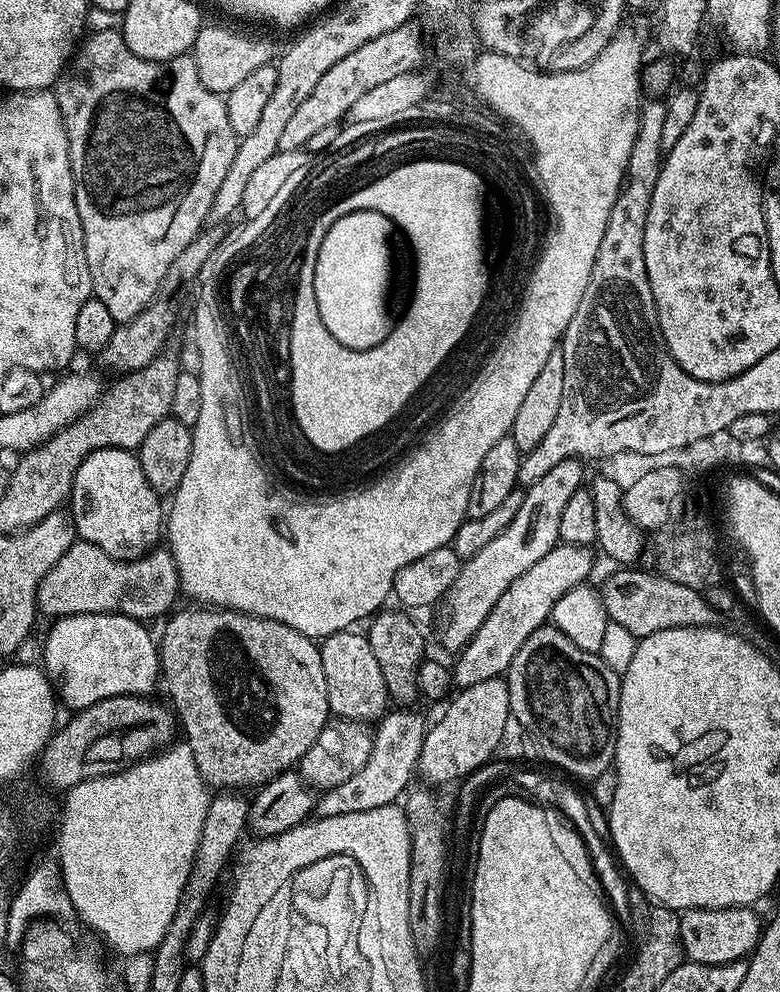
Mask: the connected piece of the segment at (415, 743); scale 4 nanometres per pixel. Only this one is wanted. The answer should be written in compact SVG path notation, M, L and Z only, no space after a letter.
M404 706L396 711L400 712L385 712L375 725L372 753L366 766L362 766L358 774L350 774L342 786L325 788L319 793L314 809L316 816L334 818L338 814L363 814L366 810L378 810L378 806L396 804L409 791L408 783L418 772L426 723L418 713L412 712L416 710L411 707Z

